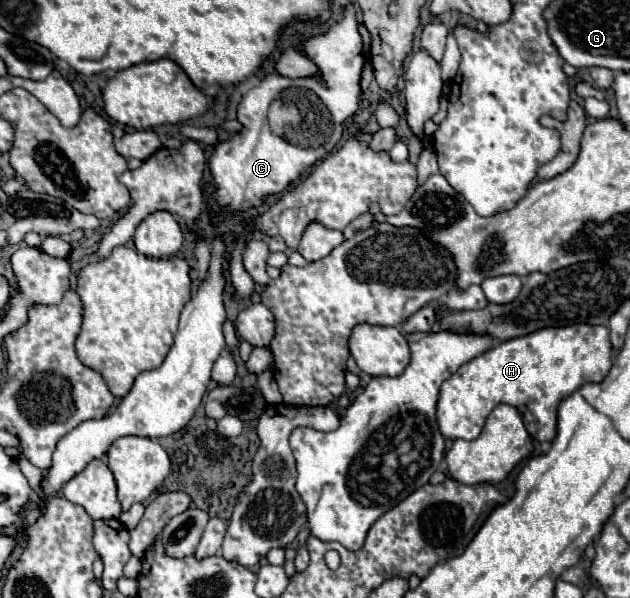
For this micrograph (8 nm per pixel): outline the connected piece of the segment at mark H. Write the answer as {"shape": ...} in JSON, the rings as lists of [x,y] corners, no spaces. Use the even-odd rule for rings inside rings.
{"shape":[[[574,323],[566,327],[542,327],[496,347],[464,363],[440,387],[438,425],[446,439],[476,439],[486,417],[500,403],[518,409],[528,433],[538,441],[556,437],[556,407],[588,381],[602,381],[612,367],[614,347],[604,325]]]}

